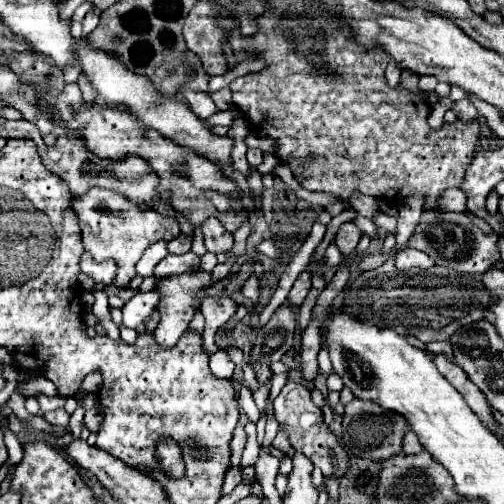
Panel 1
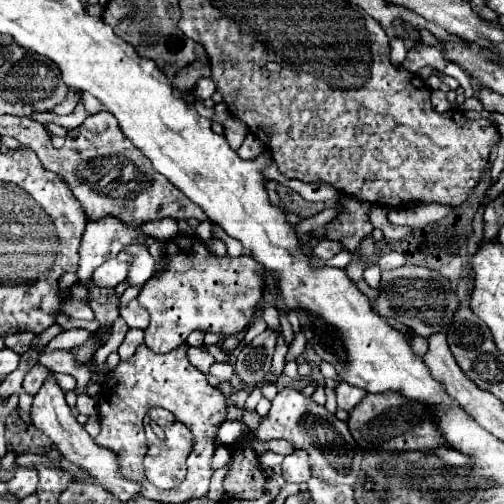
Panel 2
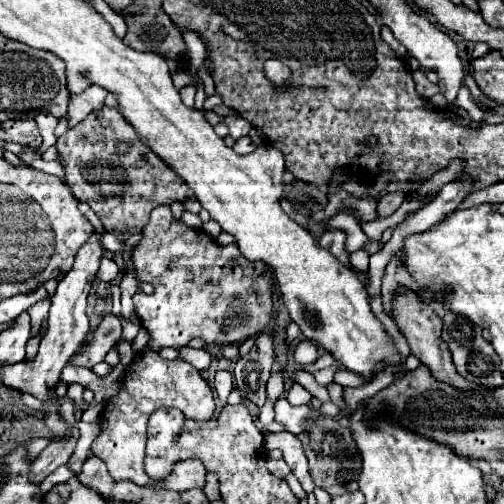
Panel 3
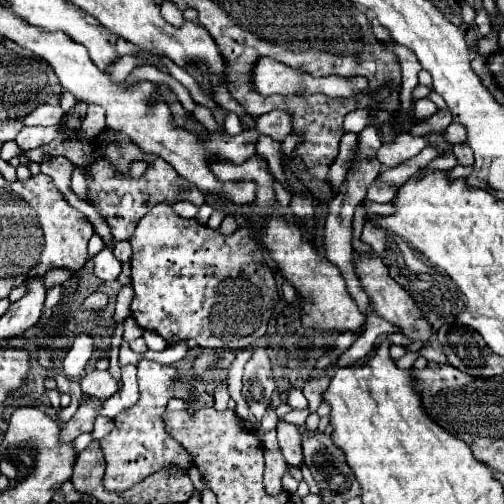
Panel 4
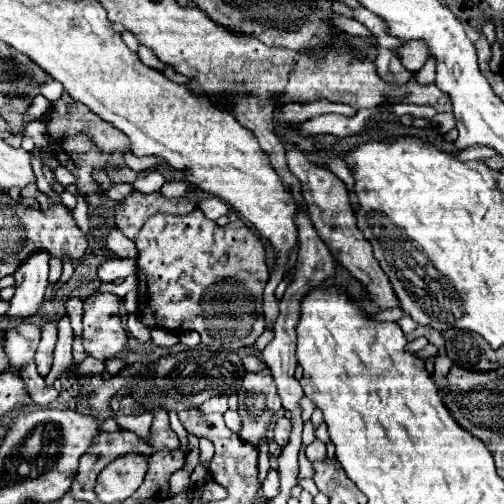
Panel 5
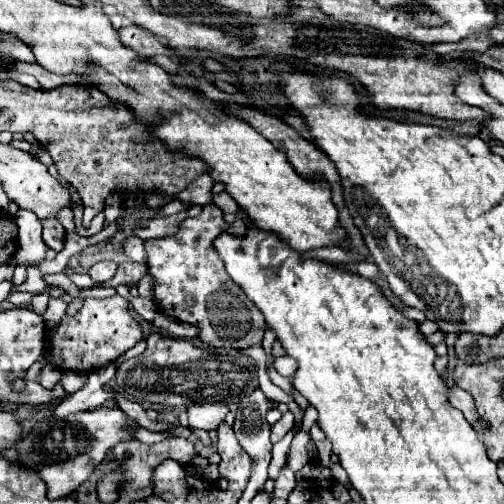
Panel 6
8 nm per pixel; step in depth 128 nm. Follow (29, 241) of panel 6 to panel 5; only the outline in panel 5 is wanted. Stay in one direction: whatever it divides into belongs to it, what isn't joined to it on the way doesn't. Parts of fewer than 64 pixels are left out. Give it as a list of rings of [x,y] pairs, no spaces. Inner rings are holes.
[[[40,248],[18,266],[18,270],[14,272],[16,294],[10,300],[8,316],[26,318],[38,312],[44,300],[44,290],[48,286],[48,260],[50,254]]]

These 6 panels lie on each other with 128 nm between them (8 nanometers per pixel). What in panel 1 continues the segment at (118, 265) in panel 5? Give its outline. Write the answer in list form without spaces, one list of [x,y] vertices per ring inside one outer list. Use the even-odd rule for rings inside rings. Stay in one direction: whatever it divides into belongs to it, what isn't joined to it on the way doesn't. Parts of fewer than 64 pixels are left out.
[[[88,252],[82,254],[80,260],[80,268],[84,274],[88,274],[96,284],[104,284],[104,286],[112,286],[116,280],[116,262],[114,260],[106,260],[96,264],[92,260],[92,256],[88,256]]]

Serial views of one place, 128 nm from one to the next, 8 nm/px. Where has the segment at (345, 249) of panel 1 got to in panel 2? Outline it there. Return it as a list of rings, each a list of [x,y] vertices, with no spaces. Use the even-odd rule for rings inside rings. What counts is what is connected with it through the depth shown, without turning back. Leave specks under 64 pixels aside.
[[[342,196],[342,210],[338,212],[338,216],[334,220],[330,220],[324,228],[326,228],[326,236],[330,240],[338,240],[342,242],[342,246],[346,250],[356,250],[360,240],[368,234],[372,234],[372,222],[368,222],[368,212],[372,208],[370,202],[366,200],[358,200],[352,196]]]

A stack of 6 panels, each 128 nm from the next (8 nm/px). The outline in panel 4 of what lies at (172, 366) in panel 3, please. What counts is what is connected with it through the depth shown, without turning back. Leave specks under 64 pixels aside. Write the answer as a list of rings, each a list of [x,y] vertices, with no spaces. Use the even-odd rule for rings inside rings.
[[[142,360],[138,364],[138,384],[140,384],[140,400],[114,418],[114,430],[100,440],[104,458],[106,458],[106,474],[104,488],[108,492],[124,492],[136,484],[140,484],[146,476],[166,468],[170,464],[180,464],[180,468],[188,468],[190,455],[166,431],[162,414],[170,398],[190,400],[190,390],[176,382],[174,368],[162,366],[158,362]]]

